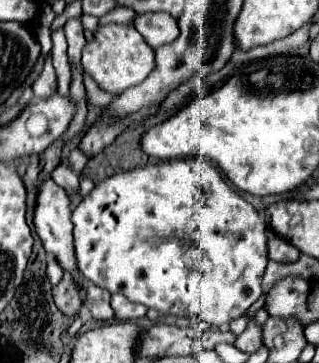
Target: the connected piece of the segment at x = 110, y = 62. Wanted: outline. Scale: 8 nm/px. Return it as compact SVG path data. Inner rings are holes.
M107 23L99 25L99 29L93 33L93 39L85 43L81 63L103 91L123 93L127 87L139 85L153 71L155 51L145 43L143 35L133 25Z

